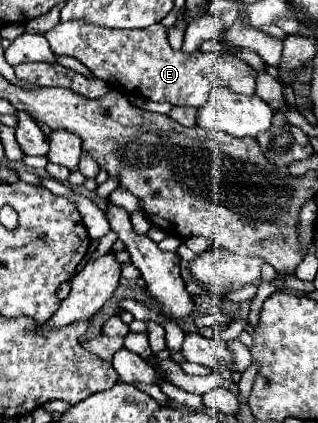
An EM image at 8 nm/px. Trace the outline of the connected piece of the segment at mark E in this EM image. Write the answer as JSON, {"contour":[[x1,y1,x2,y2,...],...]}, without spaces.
{"contour":[[65,21,49,29,45,39,55,55,75,57,111,87,119,91,125,89,127,95,135,93,149,101,201,107,207,101,209,91,217,85,227,85,231,91,243,95,255,93,255,75,247,63,235,55,223,57,219,53,203,51,173,51,167,39,167,28,161,23,143,29,116,29,97,27,87,21]]}

